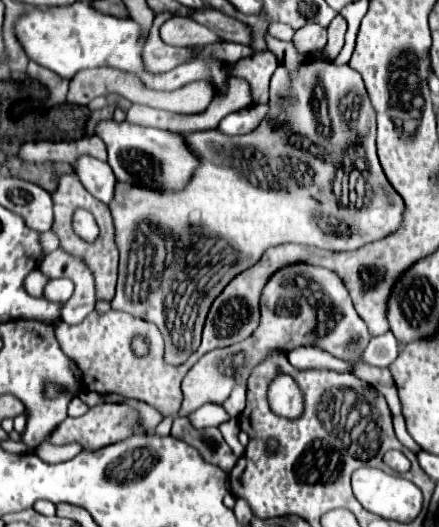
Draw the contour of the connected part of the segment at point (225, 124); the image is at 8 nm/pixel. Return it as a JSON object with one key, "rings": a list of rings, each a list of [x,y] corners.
{"rings":[[[254,104],[250,108],[244,108],[240,112],[234,112],[234,114],[226,116],[218,124],[216,130],[226,134],[226,136],[250,134],[260,126],[260,122],[266,118],[266,114],[268,114],[268,104]]]}

